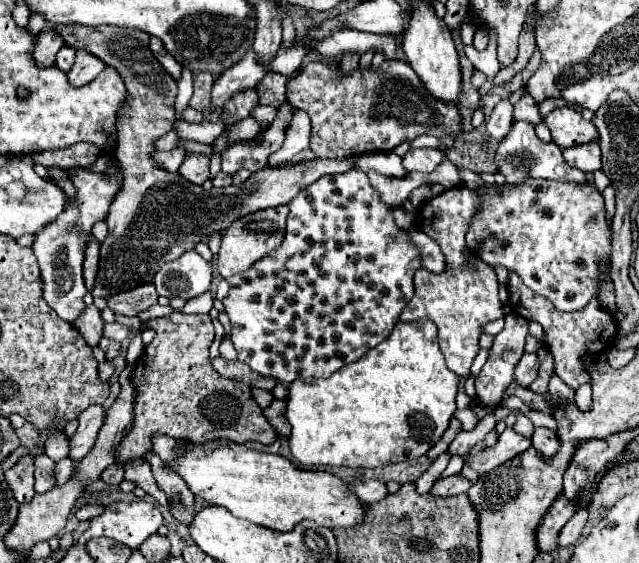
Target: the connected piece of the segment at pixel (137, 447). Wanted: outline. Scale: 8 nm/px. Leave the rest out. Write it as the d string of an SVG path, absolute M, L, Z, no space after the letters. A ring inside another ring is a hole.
M176 311L168 317L146 321L146 327L154 329L156 337L150 345L144 347L144 353L134 367L134 385L138 391L136 409L134 409L134 427L122 439L116 451L116 461L120 465L134 461L134 459L146 459L144 455L152 449L144 449L144 441L150 441L154 435L176 437L178 441L190 439L192 443L206 443L210 439L230 439L234 443L246 443L252 439L252 441L270 445L276 441L278 435L272 429L272 425L266 421L262 409L258 407L252 395L252 389L246 387L246 383L224 379L212 369L208 343L214 341L214 327L208 315L186 315L186 313Z

